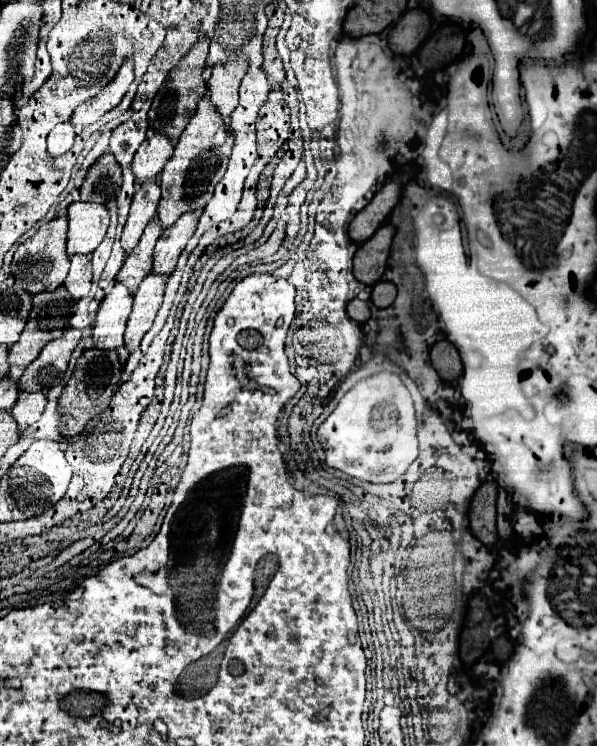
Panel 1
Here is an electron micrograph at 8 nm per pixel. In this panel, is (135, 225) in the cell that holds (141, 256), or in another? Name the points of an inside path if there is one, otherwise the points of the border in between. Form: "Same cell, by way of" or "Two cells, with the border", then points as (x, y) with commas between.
Two cells, with the border (127, 256), (140, 242), (148, 223), (156, 218)

